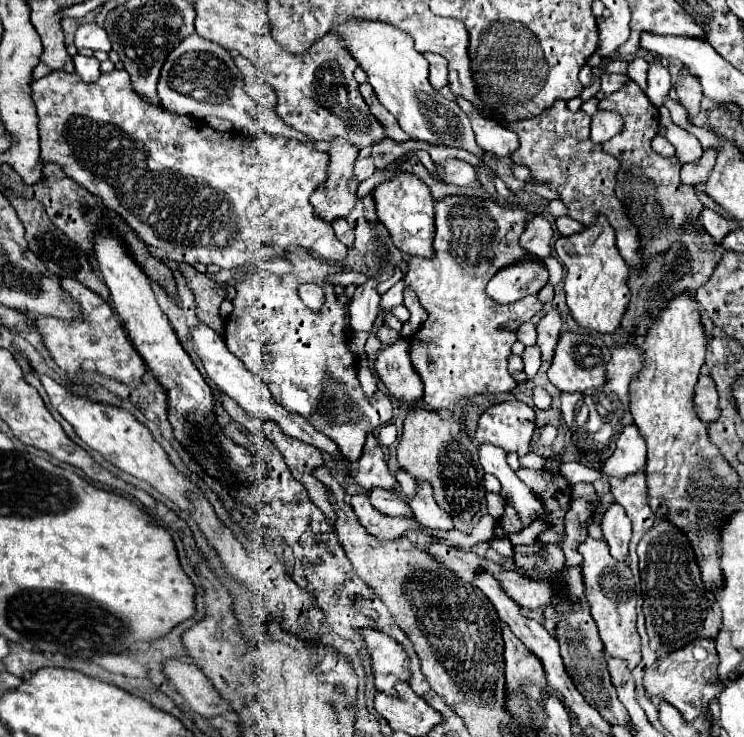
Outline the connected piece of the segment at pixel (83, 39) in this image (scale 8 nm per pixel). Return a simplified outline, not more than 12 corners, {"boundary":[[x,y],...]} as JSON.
{"boundary":[[97,23],[75,33],[77,49],[111,51],[109,37]]}

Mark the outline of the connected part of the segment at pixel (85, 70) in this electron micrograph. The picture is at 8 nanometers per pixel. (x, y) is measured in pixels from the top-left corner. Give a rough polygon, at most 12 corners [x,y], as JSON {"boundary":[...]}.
{"boundary":[[75,55],[77,75],[85,83],[101,75],[97,57]]}

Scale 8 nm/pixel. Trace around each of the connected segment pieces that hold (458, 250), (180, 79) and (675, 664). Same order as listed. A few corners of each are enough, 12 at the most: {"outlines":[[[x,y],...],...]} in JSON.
{"outlines":[[[449,195],[435,257],[403,277],[427,321],[411,361],[431,409],[509,393],[511,321],[487,281],[531,255],[543,205]],[[197,33],[169,53],[171,113],[251,127],[259,107],[221,45]],[[701,637],[645,673],[653,701],[685,721],[723,691],[715,641]]]}

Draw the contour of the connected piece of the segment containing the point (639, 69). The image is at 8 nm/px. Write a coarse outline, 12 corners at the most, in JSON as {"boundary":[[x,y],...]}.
{"boundary":[[635,57],[627,65],[629,79],[645,89],[647,61]]}

